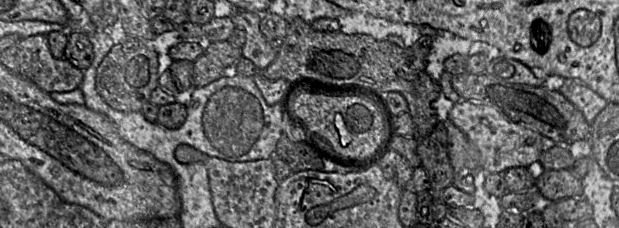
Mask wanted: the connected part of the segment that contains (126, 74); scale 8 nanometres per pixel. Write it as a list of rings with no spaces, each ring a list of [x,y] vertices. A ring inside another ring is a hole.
[[[127,37],[122,44],[114,45],[99,65],[95,87],[101,98],[113,109],[138,112],[150,103],[152,92],[159,87],[158,54],[149,49],[145,39]]]

